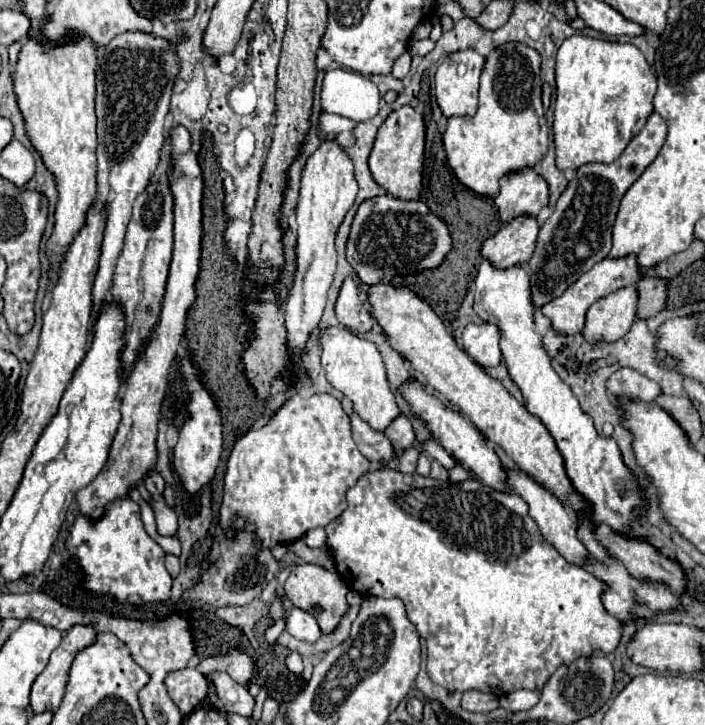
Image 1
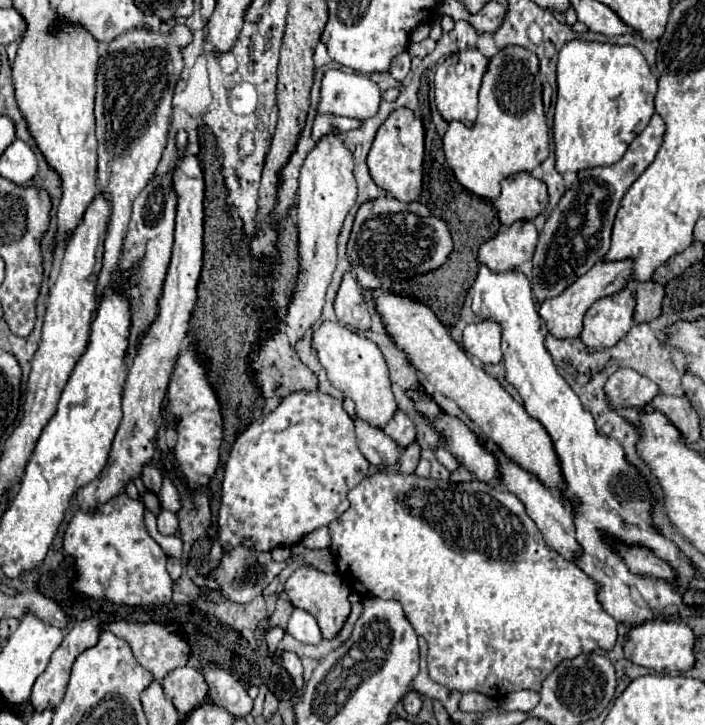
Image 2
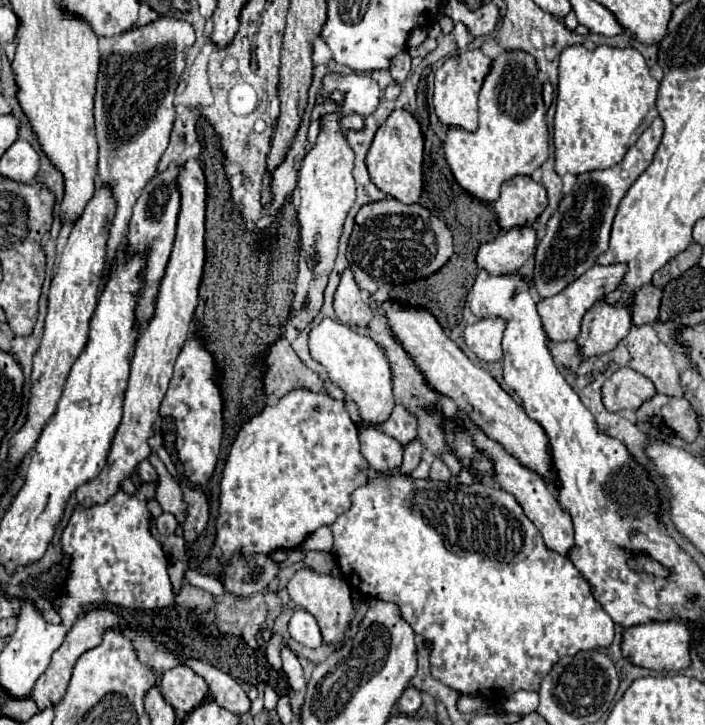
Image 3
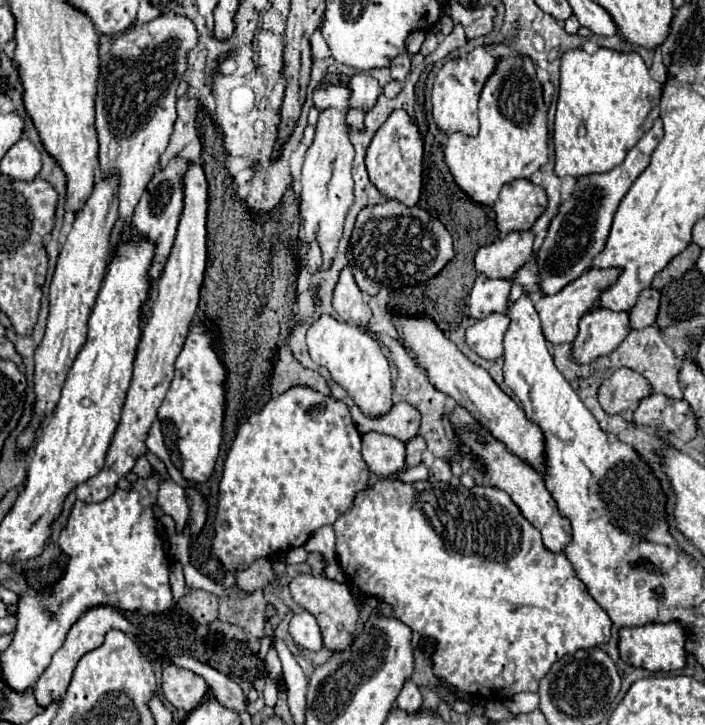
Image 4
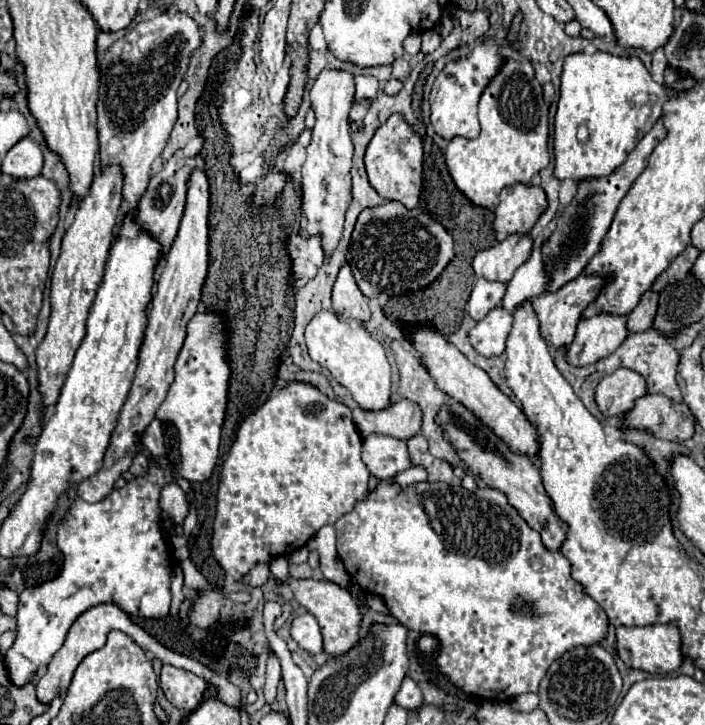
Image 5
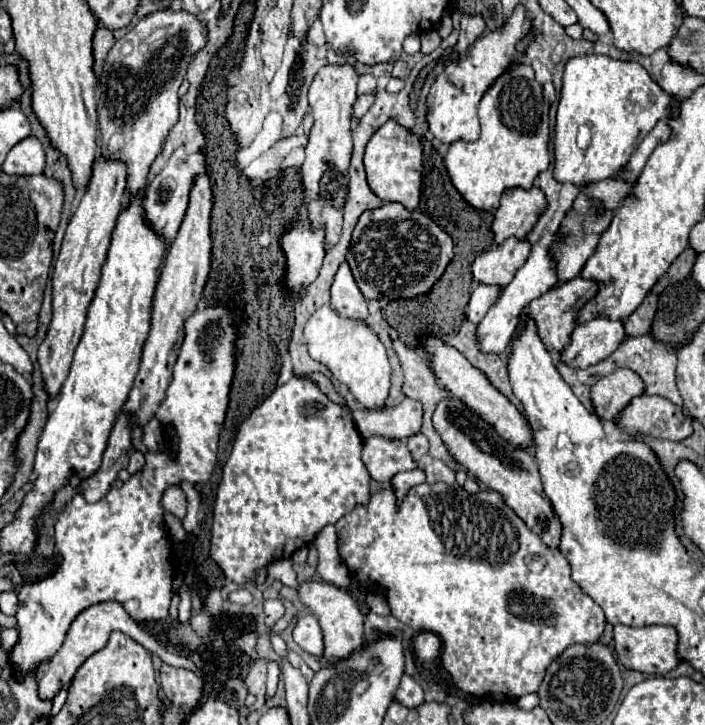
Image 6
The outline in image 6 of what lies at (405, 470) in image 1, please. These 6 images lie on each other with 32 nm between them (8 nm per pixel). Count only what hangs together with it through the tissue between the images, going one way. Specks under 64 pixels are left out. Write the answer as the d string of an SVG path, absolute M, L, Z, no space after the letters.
M420 432L414 434L414 436L410 436L408 438L408 450L412 452L414 460L420 462L420 458L428 452L428 438L424 434L420 434Z

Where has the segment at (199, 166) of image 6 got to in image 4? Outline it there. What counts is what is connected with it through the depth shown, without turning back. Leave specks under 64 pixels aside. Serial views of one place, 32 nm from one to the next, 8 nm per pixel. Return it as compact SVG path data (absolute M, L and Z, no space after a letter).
M180 156L172 158L164 170L156 172L152 176L138 206L134 208L134 216L132 216L134 238L148 238L156 244L156 256L154 256L154 264L150 268L150 278L160 276L162 264L166 262L166 258L172 250L172 244L176 238L176 228L180 222L180 212L184 208L184 172L188 172L188 164L192 164L192 162L184 160Z

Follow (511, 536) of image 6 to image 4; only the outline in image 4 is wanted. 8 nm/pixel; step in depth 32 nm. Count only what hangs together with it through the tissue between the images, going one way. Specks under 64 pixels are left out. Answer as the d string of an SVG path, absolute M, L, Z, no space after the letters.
M380 478L372 488L366 488L354 498L354 506L350 512L342 514L334 522L336 532L336 554L338 560L348 574L348 578L368 596L376 596L388 606L392 606L394 616L408 624L414 632L424 638L434 640L432 654L432 670L438 678L452 684L460 692L482 694L486 698L510 698L516 692L538 692L538 682L548 674L550 666L564 654L572 654L580 648L592 648L608 642L610 638L610 618L596 604L596 600L588 594L586 586L574 576L574 568L570 560L560 552L550 552L540 538L540 532L520 514L520 510L512 504L510 496L494 486L474 486L472 490L462 484L446 484L446 482L414 482L404 484L398 478Z

